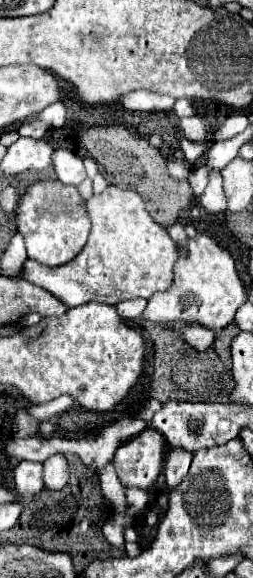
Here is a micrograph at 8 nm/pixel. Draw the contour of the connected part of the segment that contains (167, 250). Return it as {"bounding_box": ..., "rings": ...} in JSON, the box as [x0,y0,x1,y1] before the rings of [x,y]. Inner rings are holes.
{"bounding_box":[21,185,177,307],"rings":[[[109,185],[103,193],[93,195],[87,201],[87,213],[93,227],[83,251],[71,263],[61,267],[45,267],[27,259],[21,269],[25,281],[47,289],[69,307],[89,301],[117,305],[137,297],[149,299],[153,293],[171,287],[177,249],[167,231],[145,211],[139,193]]]}

